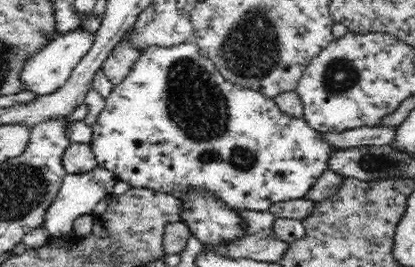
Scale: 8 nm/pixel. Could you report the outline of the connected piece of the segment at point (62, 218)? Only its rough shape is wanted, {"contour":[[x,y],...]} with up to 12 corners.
{"contour":[[97,165],[67,173],[43,228],[57,238],[111,197],[117,177]]}

